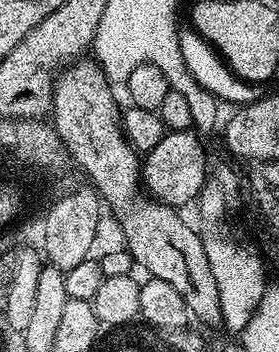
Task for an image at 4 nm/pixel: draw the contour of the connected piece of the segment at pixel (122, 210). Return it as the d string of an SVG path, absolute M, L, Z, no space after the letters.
M81 59L71 63L54 81L53 104L51 106L52 125L66 150L71 154L73 165L88 176L87 181L107 206L123 228L126 237L126 247L134 257L139 267L143 266L149 277L165 280L172 284L180 296L188 304L191 315L198 318L206 326L218 326L222 321L220 296L217 295L216 282L208 266L208 256L205 255L199 231L193 225L189 226L181 218L179 211L173 206L165 206L162 202L151 200L144 193L141 185L141 157L131 148L125 134L122 133L121 105L118 106L114 92L107 80L107 73L97 61Z

